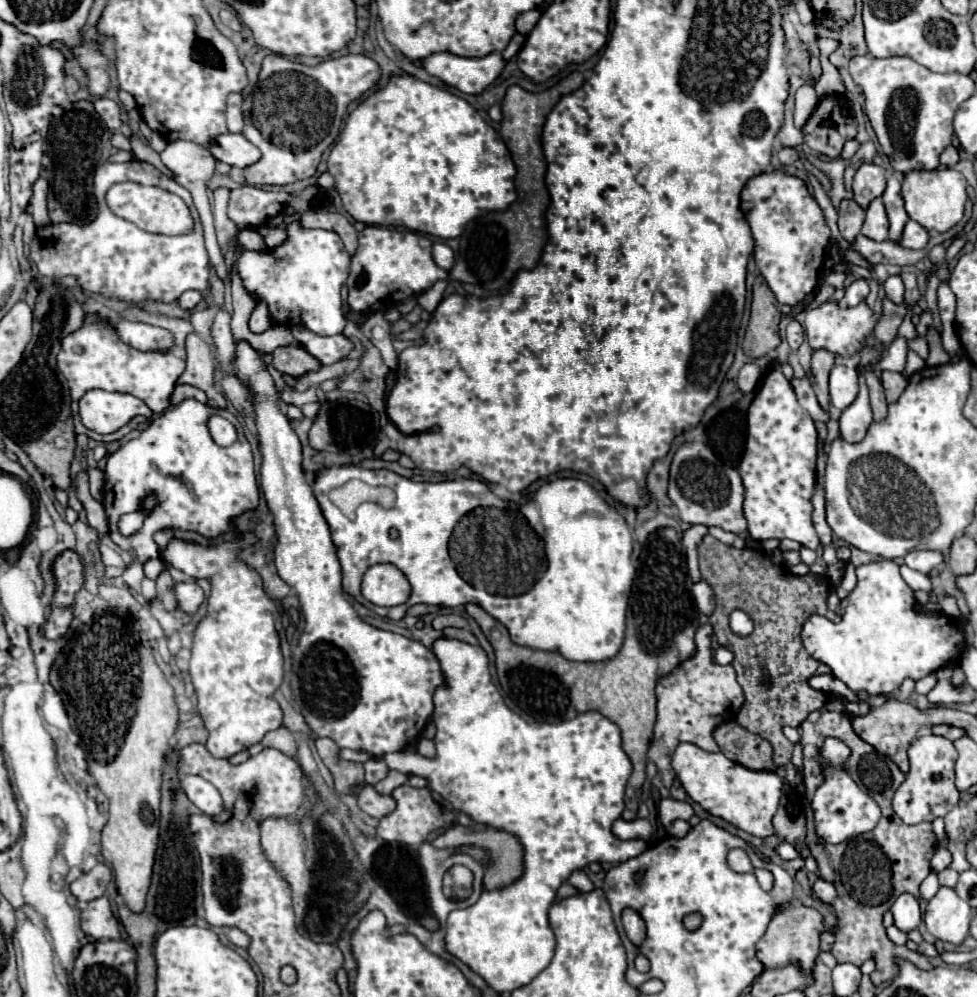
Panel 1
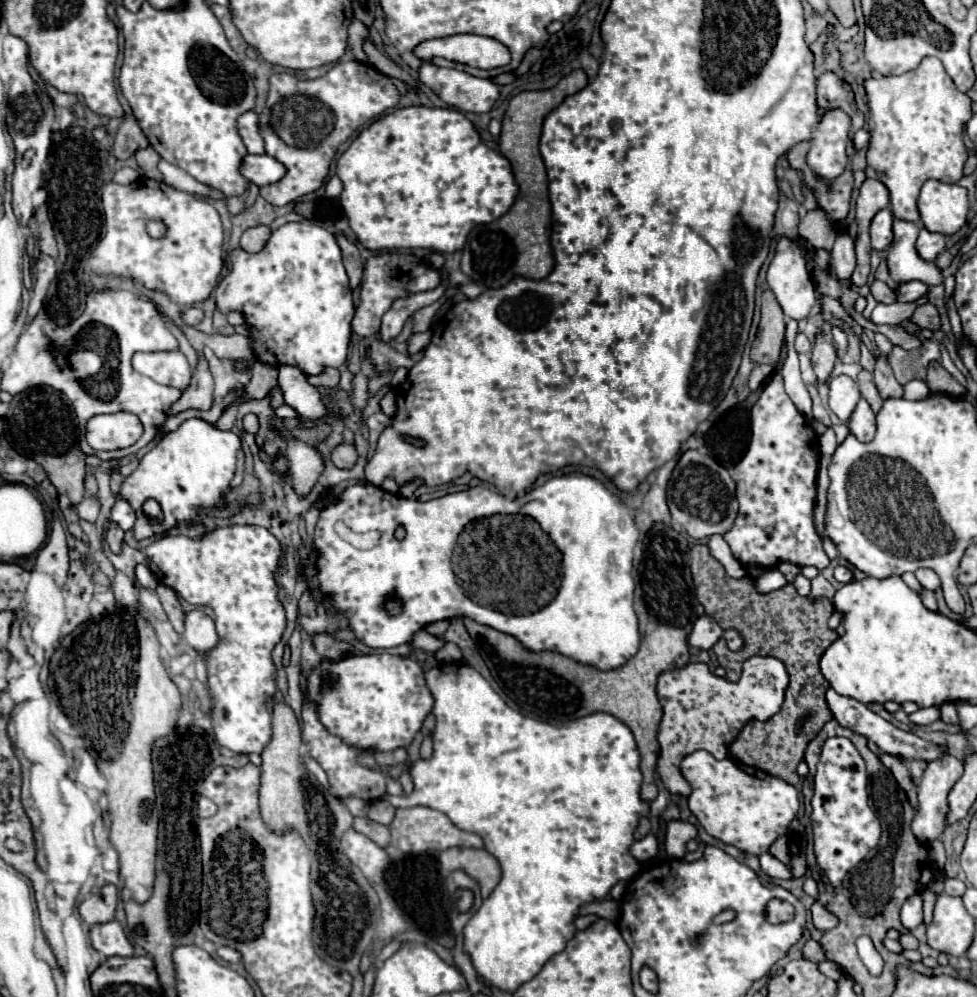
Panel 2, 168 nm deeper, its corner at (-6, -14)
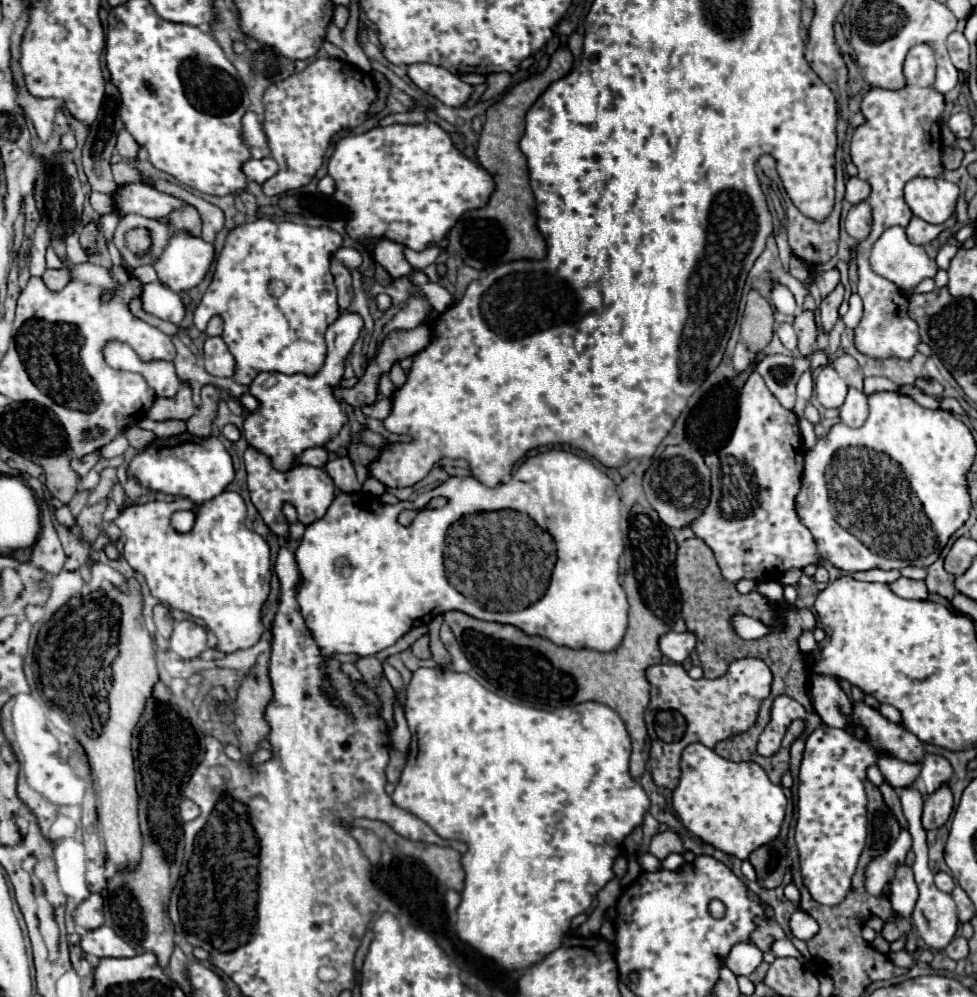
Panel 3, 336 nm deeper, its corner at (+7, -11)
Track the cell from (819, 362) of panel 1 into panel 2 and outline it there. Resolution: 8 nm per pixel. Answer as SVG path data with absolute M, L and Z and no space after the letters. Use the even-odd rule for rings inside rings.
M823 334L817 336L817 342L813 344L813 352L811 352L811 364L813 364L815 376L821 384L829 382L835 362L837 362L837 354L835 354L833 342L829 338L825 338Z

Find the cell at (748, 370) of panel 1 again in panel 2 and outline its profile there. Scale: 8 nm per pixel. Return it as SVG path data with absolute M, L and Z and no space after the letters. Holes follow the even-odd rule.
M755 366L751 372L751 378L749 378L749 390L755 392L763 384L765 378L767 378L767 372L763 370L763 366Z

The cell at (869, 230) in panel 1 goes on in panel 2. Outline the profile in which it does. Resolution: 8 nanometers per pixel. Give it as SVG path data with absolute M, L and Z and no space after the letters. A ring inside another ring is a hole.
M883 208L877 212L877 216L871 222L871 248L873 250L885 250L893 242L893 214L889 208Z

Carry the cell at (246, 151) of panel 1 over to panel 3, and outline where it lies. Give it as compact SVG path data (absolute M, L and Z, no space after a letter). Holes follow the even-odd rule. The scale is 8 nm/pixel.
M264 157L264 159L250 159L244 163L244 173L250 181L256 181L256 183L264 183L268 181L270 177L274 177L278 173L278 163L272 159L272 157Z

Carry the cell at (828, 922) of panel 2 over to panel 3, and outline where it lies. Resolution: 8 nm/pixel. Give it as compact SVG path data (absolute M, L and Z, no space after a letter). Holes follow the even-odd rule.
M796 911L790 919L790 929L800 941L810 941L818 933L818 923L804 911Z

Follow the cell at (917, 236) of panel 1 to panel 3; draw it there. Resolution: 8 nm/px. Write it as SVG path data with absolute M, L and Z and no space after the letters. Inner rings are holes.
M954 212L952 217L942 225L932 225L932 223L922 221L920 217L912 217L908 227L906 227L906 235L916 245L928 245L932 239L936 239L940 235L942 229L953 227L956 223L956 217L956 212Z

